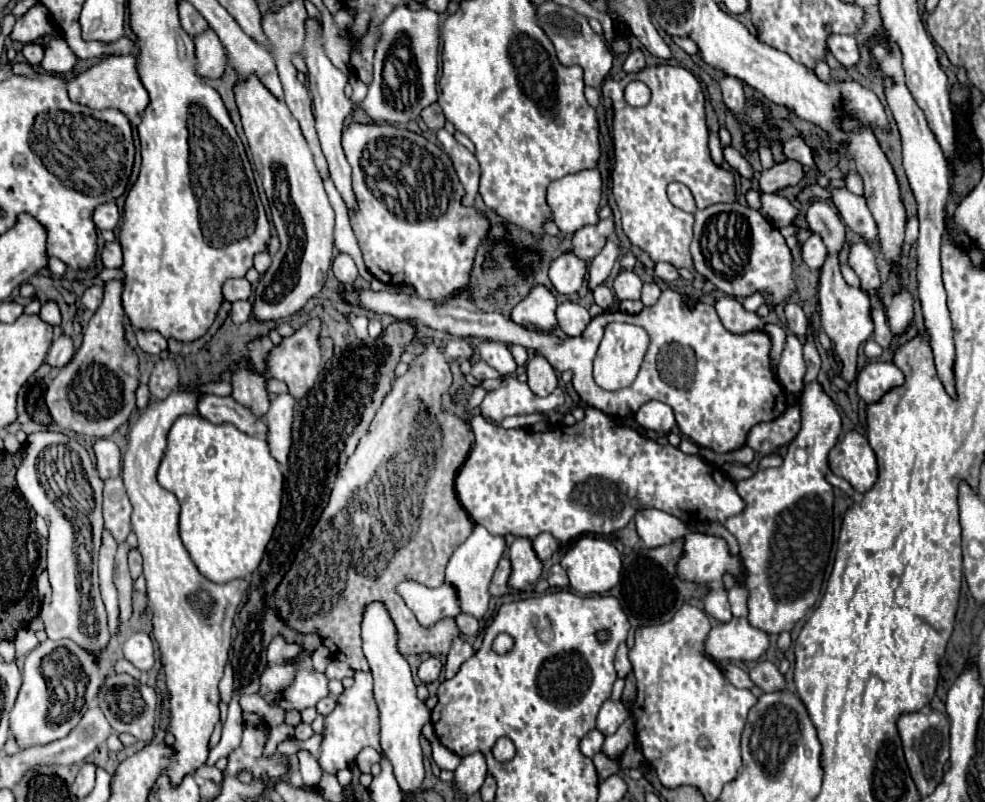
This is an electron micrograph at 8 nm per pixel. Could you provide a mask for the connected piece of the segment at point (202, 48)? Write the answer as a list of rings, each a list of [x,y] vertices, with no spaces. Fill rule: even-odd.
[[[207,30],[195,38],[195,56],[197,56],[199,76],[211,78],[211,80],[217,80],[223,76],[227,66],[227,54],[213,30]]]

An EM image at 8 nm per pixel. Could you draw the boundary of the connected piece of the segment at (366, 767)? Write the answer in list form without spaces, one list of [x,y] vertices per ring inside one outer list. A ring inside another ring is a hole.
[[[363,748],[361,752],[359,752],[359,756],[357,756],[357,766],[359,766],[359,770],[361,772],[369,772],[371,770],[371,766],[375,764],[375,762],[379,762],[381,760],[381,756],[379,756],[379,752],[375,750],[375,748]]]

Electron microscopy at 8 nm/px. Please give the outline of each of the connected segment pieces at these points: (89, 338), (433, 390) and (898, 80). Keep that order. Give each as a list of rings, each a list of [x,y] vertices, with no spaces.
[[[109,280],[103,286],[103,302],[85,330],[81,348],[77,350],[73,360],[59,370],[45,392],[45,402],[55,424],[71,428],[75,434],[107,438],[123,422],[127,422],[127,418],[135,410],[139,362],[123,340],[123,316],[121,280]]]
[[[427,338],[427,350],[415,364],[411,364],[405,376],[393,382],[391,394],[383,400],[383,406],[377,410],[367,434],[339,472],[329,504],[315,524],[313,534],[297,552],[281,584],[273,594],[265,596],[265,604],[269,604],[269,608],[277,608],[277,616],[281,616],[285,624],[299,634],[317,632],[331,656],[339,656],[339,660],[347,662],[353,670],[369,670],[361,650],[359,624],[363,606],[371,600],[385,602],[399,632],[397,646],[401,654],[447,654],[453,638],[459,636],[459,628],[453,618],[431,628],[423,628],[395,590],[401,580],[415,580],[429,588],[441,586],[451,554],[473,532],[473,522],[459,504],[453,488],[455,474],[471,450],[473,430],[467,418],[459,418],[441,408],[441,396],[451,388],[451,380],[453,376],[443,352],[431,338]]]
[[[889,40],[889,48],[893,48],[893,52],[881,52],[881,48],[873,48],[873,56],[877,56],[877,60],[881,60],[881,78],[883,78],[883,88],[885,88],[885,96],[887,96],[887,106],[897,122],[899,134],[901,134],[901,142],[903,142],[903,168],[907,172],[911,190],[915,194],[917,200],[917,218],[919,218],[919,240],[917,240],[917,282],[919,282],[919,300],[921,300],[921,310],[923,310],[923,320],[925,320],[925,328],[929,332],[931,338],[931,346],[933,346],[933,354],[935,354],[935,366],[937,366],[937,374],[945,386],[945,390],[955,396],[955,386],[953,386],[953,330],[951,330],[951,318],[949,318],[949,310],[945,304],[945,288],[941,282],[941,264],[939,264],[939,248],[941,248],[941,236],[945,234],[945,212],[947,212],[947,198],[949,198],[949,168],[947,168],[947,160],[945,154],[941,152],[941,146],[937,144],[937,138],[933,136],[933,130],[929,128],[929,122],[925,120],[925,114],[921,112],[921,108],[917,108],[917,102],[913,100],[907,84],[905,84],[905,76],[903,76],[903,68],[901,68],[901,50],[897,48],[897,44],[893,44],[893,40]]]

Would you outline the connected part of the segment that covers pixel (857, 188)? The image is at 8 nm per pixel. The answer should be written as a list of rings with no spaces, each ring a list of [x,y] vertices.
[[[849,172],[845,178],[845,186],[853,192],[853,194],[863,194],[863,180],[857,172]]]

